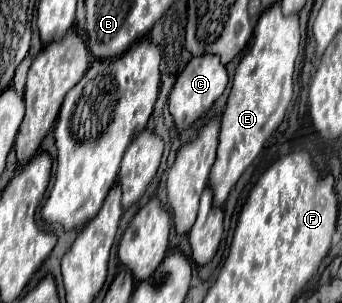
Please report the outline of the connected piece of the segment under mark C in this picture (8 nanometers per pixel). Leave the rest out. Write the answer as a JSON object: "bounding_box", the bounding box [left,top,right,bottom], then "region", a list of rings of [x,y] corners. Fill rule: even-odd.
{"bounding_box":[169,54,229,128],"region":[[[205,54],[205,56],[197,56],[191,58],[185,66],[185,70],[179,74],[171,94],[169,94],[169,112],[175,120],[177,128],[189,128],[201,114],[205,114],[213,102],[223,94],[225,86],[227,86],[229,78],[227,78],[227,70],[225,66],[219,62],[217,56]]]}

